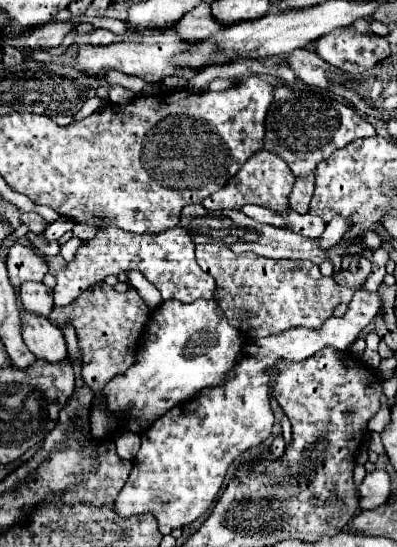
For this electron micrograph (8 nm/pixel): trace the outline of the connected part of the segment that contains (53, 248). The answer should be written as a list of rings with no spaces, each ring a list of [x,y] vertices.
[[[27,235],[27,237],[29,237],[29,241],[31,241],[31,243],[33,243],[33,245],[43,253],[43,255],[59,255],[59,243],[57,243],[57,241],[45,243],[41,235],[35,235],[35,237]]]

